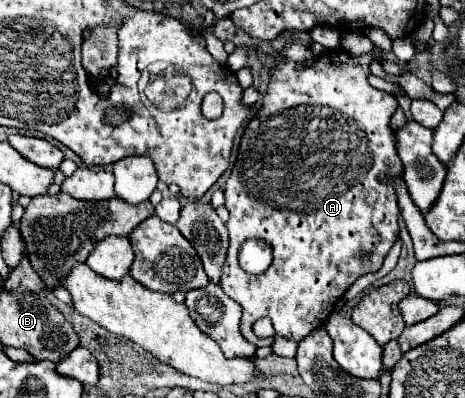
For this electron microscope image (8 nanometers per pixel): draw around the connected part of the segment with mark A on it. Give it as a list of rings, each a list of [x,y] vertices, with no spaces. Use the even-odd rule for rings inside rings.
[[[287,43],[285,51],[283,51],[283,61],[275,61],[277,67],[271,75],[271,83],[269,83],[269,89],[263,97],[263,105],[261,105],[261,111],[249,121],[247,129],[245,129],[245,135],[241,139],[241,147],[239,147],[239,157],[233,165],[233,171],[223,187],[223,193],[225,193],[225,207],[229,209],[229,221],[227,221],[227,229],[229,229],[229,251],[227,251],[227,261],[225,261],[225,267],[223,267],[223,275],[221,275],[221,287],[223,291],[233,299],[237,301],[241,307],[243,307],[243,319],[241,319],[241,333],[243,337],[253,343],[255,347],[263,347],[263,345],[271,345],[275,339],[259,339],[255,333],[253,333],[253,323],[261,317],[269,317],[273,321],[273,327],[275,327],[275,333],[285,337],[285,339],[293,339],[293,341],[301,341],[305,339],[311,331],[319,329],[325,325],[325,319],[329,319],[329,315],[333,313],[333,307],[335,307],[335,301],[339,301],[343,297],[343,293],[365,273],[377,273],[389,253],[389,249],[393,247],[393,243],[399,239],[399,217],[401,217],[401,211],[399,211],[399,203],[397,203],[397,193],[395,193],[395,179],[401,175],[403,171],[403,165],[401,165],[401,159],[397,155],[397,141],[395,141],[395,135],[389,127],[389,119],[393,115],[393,111],[397,109],[397,99],[385,91],[379,91],[375,87],[371,87],[367,83],[367,73],[369,73],[369,63],[371,59],[379,59],[379,53],[373,51],[373,53],[367,53],[367,55],[351,55],[347,51],[325,51],[323,57],[319,61],[315,61],[315,65],[305,65],[305,61],[309,61],[313,55],[307,47],[303,47],[301,43]],[[251,161],[269,161],[269,167],[263,169],[263,175],[261,175],[261,167],[259,167],[259,175],[247,175],[247,163]],[[247,239],[263,239],[267,241],[271,247],[273,247],[273,263],[271,267],[261,273],[261,275],[251,275],[247,271],[243,271],[239,267],[239,247],[247,241]],[[361,247],[379,247],[379,251],[361,251]]]

